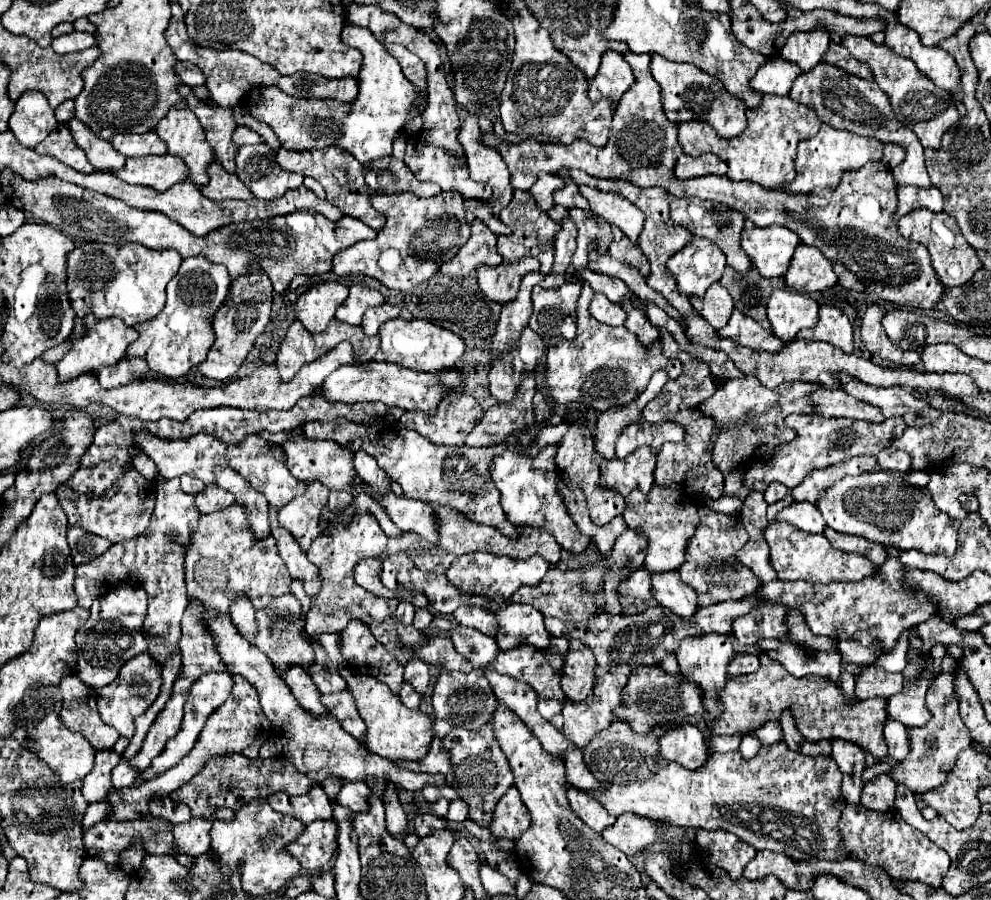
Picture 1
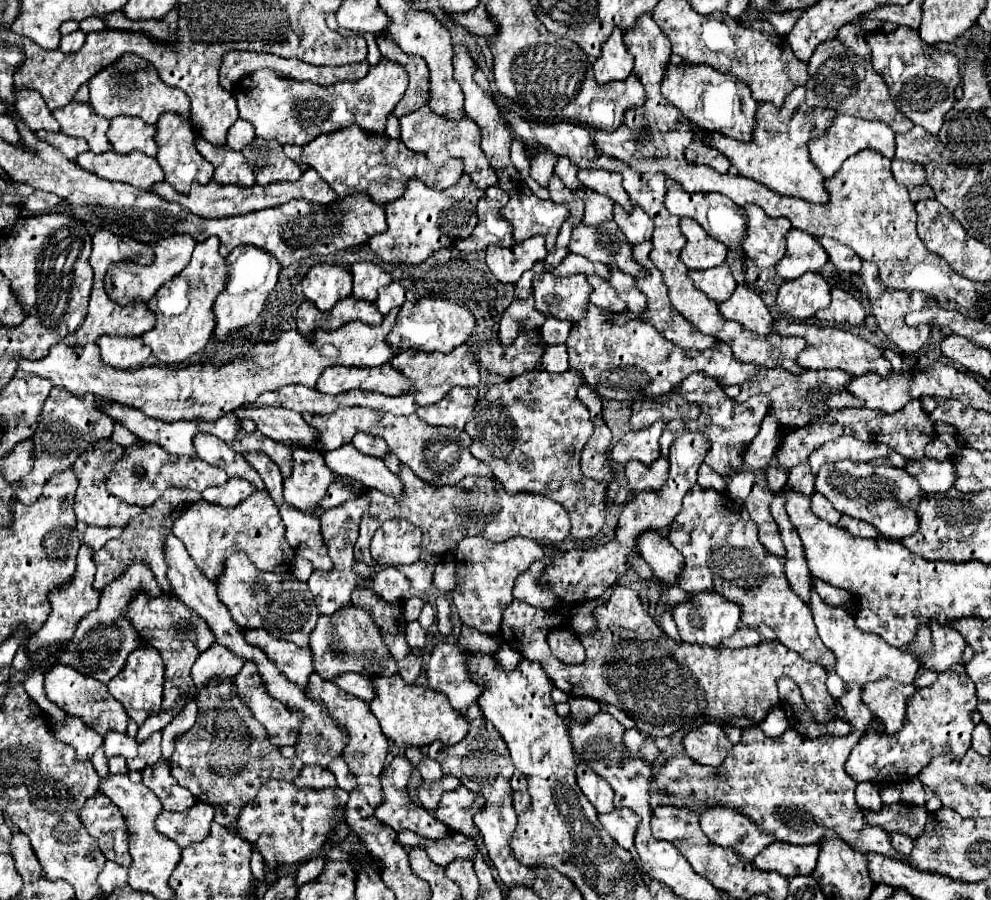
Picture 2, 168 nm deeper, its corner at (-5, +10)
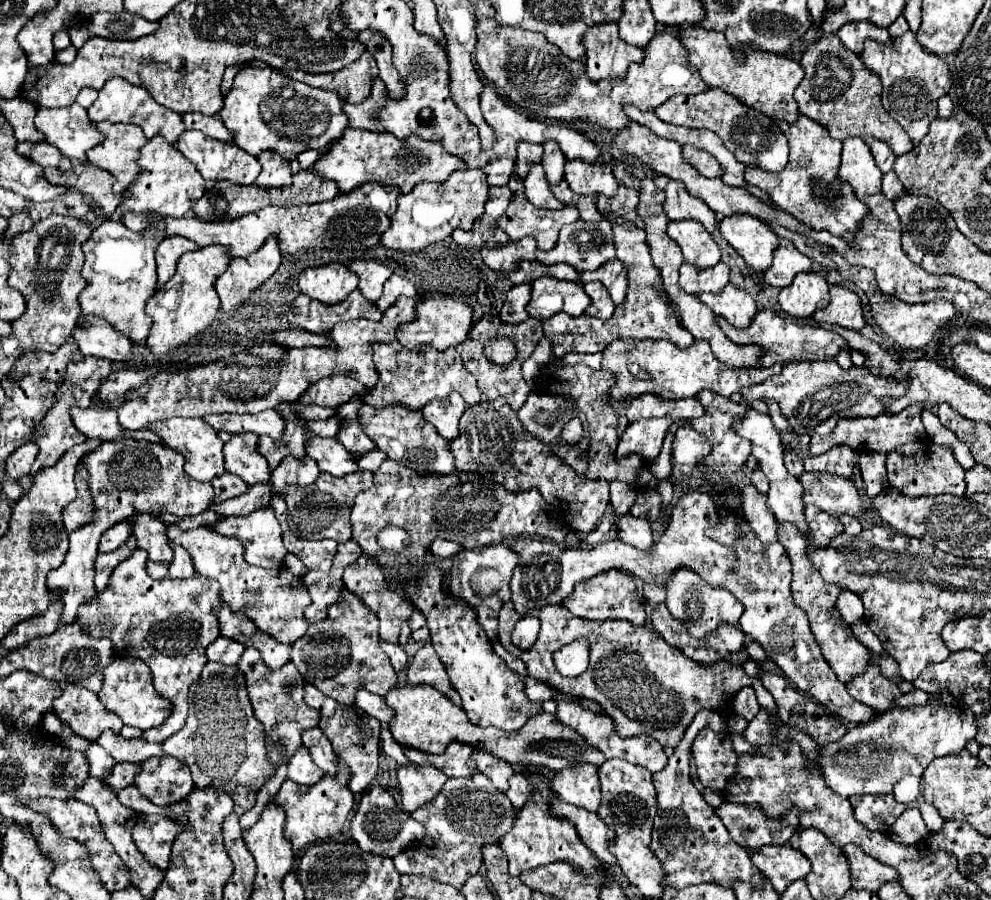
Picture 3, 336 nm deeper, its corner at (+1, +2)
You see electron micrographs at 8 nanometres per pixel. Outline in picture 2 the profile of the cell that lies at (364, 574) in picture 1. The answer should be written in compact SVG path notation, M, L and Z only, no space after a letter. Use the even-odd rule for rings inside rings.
M405 464L399 466L399 480L403 484L403 498L395 498L389 494L383 494L379 490L369 490L369 514L363 516L359 524L359 538L355 544L355 558L371 564L377 568L369 554L369 542L379 528L389 518L405 518L411 520L415 526L423 532L423 544L421 554L429 554L439 560L439 554L449 552L459 540L467 536L483 536L491 542L505 542L515 536L537 540L543 546L557 546L569 536L571 522L565 512L565 508L553 500L547 500L545 496L535 494L519 494L509 496L495 478L489 476L465 476L459 484L451 486L431 486L411 468Z

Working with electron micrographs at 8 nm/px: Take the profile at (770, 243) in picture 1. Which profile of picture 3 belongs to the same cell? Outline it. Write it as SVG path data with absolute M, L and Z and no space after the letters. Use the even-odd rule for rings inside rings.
M735 214L723 218L719 230L753 270L763 272L769 268L773 250L779 244L779 236L771 230L769 224L749 214Z

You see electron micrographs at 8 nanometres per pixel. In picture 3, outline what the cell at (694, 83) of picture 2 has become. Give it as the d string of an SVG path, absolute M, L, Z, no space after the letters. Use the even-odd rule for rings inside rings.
M709 88L693 96L673 96L665 104L657 106L655 114L667 124L715 132L743 164L753 164L769 172L781 172L781 168L785 168L787 164L789 146L785 144L785 136L781 136L781 130L777 132L775 122L769 116L741 104L741 100L737 100L733 94L727 94L721 88Z

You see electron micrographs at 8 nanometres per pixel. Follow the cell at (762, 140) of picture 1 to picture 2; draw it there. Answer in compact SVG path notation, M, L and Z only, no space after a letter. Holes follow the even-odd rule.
M795 88L783 108L775 108L773 104L761 104L757 110L757 130L751 142L737 142L719 132L711 132L711 146L723 152L731 164L743 174L781 196L803 198L813 204L825 204L829 200L827 190L823 186L825 176L811 164L807 142L813 138L823 138L827 134L829 124L835 120L835 112L831 108L811 108L805 104L805 88Z

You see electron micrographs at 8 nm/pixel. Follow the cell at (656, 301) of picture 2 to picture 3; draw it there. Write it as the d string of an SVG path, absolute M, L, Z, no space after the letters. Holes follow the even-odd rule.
M611 220L613 226L613 242L617 248L617 258L627 266L627 300L621 308L615 310L615 314L609 320L601 318L589 318L579 316L571 318L565 314L557 314L549 320L543 320L543 332L545 338L551 342L551 352L561 358L565 352L581 352L581 354L593 354L603 352L607 344L613 340L669 340L677 348L689 348L695 338L691 332L687 332L679 320L669 302L663 298L663 286L661 276L653 264L649 244L645 240L645 232L637 232L637 228L625 228L621 226L621 220Z

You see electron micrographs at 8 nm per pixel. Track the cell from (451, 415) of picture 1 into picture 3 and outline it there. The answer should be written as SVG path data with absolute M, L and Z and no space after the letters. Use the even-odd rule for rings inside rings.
M451 392L447 398L433 400L425 408L421 408L423 418L435 426L437 434L445 440L455 440L459 436L459 418L465 412L465 400Z

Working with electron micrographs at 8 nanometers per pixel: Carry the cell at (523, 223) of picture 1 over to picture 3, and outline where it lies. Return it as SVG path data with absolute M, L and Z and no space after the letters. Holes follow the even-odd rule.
M515 194L507 206L507 212L497 220L497 226L511 238L511 242L533 236L539 250L549 250L557 244L561 226L575 222L577 218L577 208L565 206L561 210L541 210L535 208L525 194Z

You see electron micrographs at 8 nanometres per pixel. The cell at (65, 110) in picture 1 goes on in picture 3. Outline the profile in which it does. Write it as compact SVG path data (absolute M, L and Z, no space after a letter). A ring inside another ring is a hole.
M83 88L83 90L79 92L79 96L77 96L75 102L81 104L83 108L89 108L95 98L97 98L97 90L93 90L93 88Z

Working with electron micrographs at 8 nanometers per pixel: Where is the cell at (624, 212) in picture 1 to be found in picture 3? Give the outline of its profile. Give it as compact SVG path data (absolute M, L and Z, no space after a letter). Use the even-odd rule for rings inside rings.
M581 160L565 164L565 180L575 194L585 194L585 196L605 194L613 198L619 188L609 168L597 168L595 164L585 164Z

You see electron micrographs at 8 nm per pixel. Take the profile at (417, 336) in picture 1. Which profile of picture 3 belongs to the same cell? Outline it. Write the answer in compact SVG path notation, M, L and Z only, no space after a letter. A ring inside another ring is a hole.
M429 298L429 300L423 300L417 304L417 318L411 320L405 328L401 328L397 332L397 340L405 346L405 348L411 348L411 346L419 346L419 344L429 344L437 350L447 350L451 346L457 346L461 344L469 330L471 330L471 324L473 324L473 308L465 302L459 302L459 300L453 300L453 298Z

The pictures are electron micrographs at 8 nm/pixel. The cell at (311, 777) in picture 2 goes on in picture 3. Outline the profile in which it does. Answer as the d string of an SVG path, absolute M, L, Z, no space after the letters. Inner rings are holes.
M301 746L295 756L289 760L289 780L293 782L319 782L325 774L321 772L321 768L317 768L317 764L313 764L309 750L305 746Z

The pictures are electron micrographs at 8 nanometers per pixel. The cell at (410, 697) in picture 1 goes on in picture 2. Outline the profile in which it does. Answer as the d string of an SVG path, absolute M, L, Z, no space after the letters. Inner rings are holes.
M411 652L403 660L399 660L397 666L399 666L399 676L409 684L413 684L421 674L421 658Z

